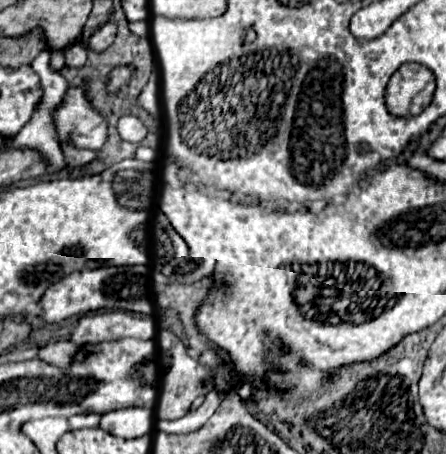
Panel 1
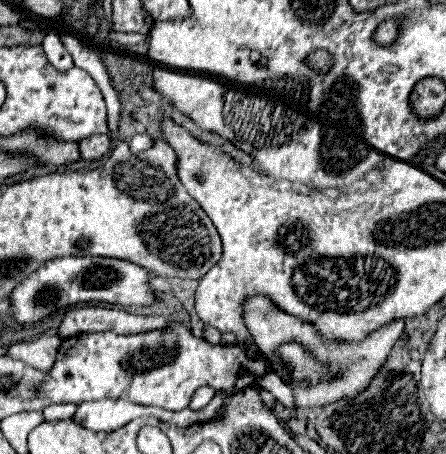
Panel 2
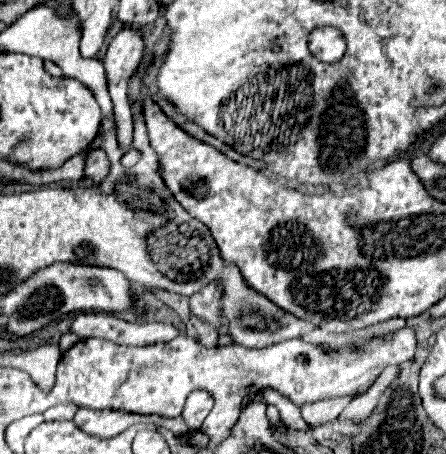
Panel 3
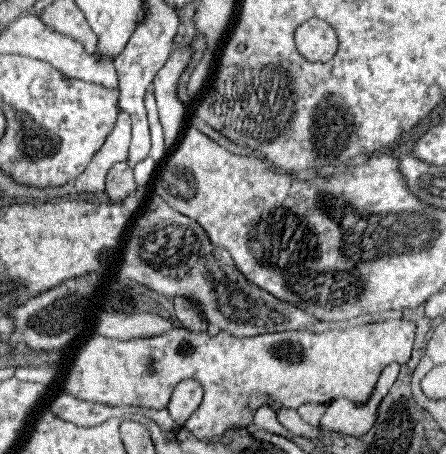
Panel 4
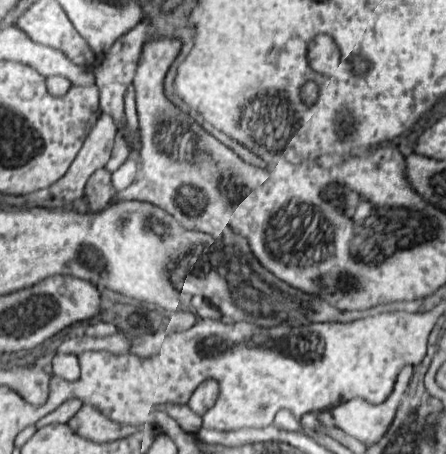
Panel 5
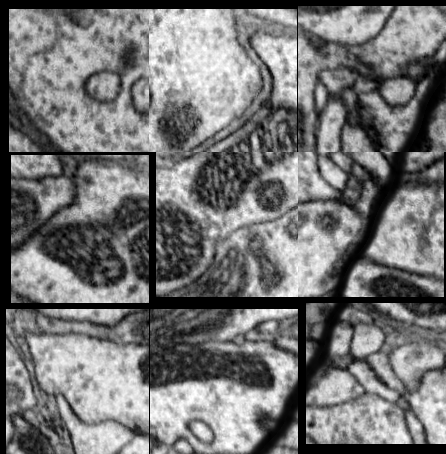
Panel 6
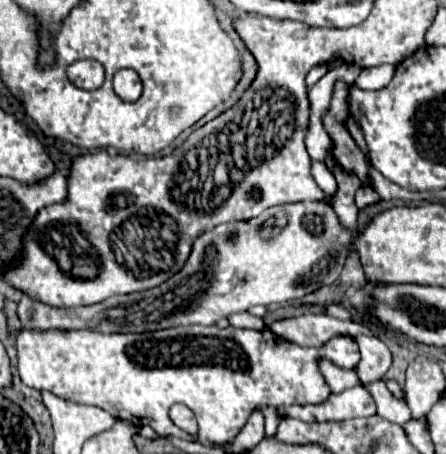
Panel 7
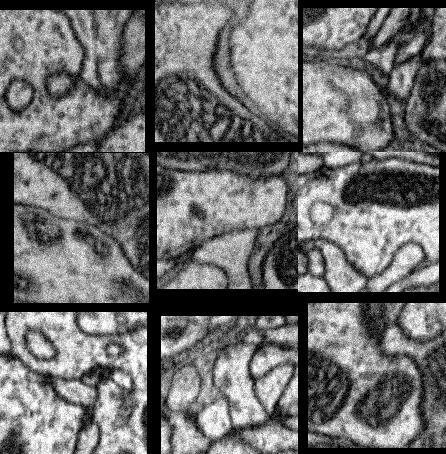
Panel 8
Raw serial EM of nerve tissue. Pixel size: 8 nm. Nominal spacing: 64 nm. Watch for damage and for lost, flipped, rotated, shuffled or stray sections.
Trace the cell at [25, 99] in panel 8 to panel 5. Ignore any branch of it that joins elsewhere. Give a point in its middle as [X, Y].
[310, 90]

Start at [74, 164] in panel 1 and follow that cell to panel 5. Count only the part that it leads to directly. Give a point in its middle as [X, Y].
[100, 191]

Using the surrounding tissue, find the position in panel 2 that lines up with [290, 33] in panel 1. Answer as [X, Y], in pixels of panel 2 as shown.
[305, 55]

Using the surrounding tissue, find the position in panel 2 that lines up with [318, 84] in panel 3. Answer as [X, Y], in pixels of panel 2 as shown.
[311, 100]

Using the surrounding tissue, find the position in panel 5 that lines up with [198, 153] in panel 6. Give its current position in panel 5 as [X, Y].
[257, 163]

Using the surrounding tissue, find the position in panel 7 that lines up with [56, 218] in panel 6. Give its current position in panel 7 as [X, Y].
[39, 211]

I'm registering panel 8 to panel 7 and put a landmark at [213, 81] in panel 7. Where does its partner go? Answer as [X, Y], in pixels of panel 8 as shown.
[238, 72]

